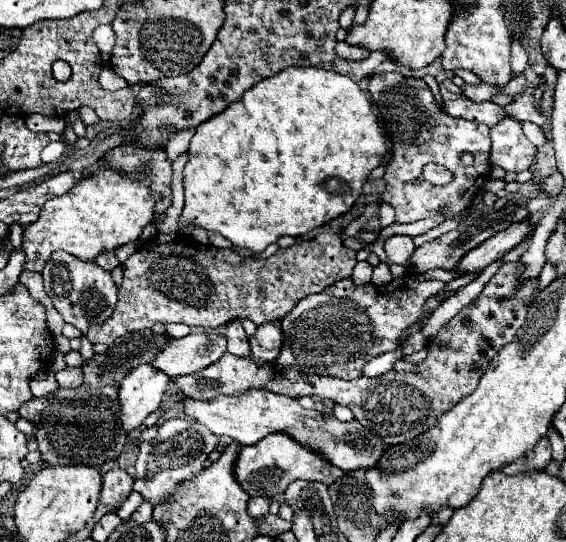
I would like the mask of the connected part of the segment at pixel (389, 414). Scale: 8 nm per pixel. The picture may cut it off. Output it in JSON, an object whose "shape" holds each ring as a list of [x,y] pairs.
{"shape":[[[504,263],[486,283],[484,291],[456,317],[452,317],[432,339],[428,339],[428,357],[416,365],[416,373],[388,371],[374,379],[358,377],[354,381],[344,381],[336,377],[306,375],[296,369],[282,369],[274,365],[278,379],[274,379],[274,387],[270,387],[270,391],[290,397],[318,395],[322,399],[330,399],[352,409],[356,421],[374,431],[384,445],[406,443],[424,433],[440,419],[442,413],[470,395],[490,359],[500,347],[510,343],[518,327],[526,323],[528,309],[538,293],[538,277],[520,279],[518,273],[522,271],[522,263]]]}

